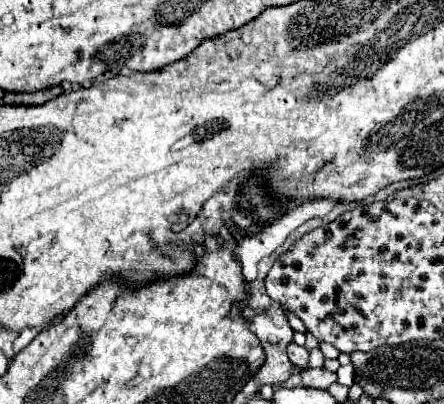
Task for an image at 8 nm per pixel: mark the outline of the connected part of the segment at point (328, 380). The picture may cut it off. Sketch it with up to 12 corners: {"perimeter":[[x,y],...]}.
{"perimeter":[[327,368],[301,372],[307,388],[329,388],[337,374]]}

